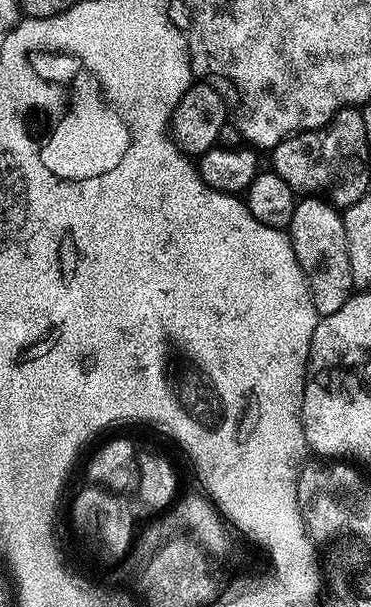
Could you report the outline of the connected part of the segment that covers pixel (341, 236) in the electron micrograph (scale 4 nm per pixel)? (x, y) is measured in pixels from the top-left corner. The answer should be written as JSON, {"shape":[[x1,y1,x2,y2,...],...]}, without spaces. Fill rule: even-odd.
{"shape":[[307,194,296,203,293,210,293,222,289,229,293,254,297,254,297,262,307,279,309,294,313,298,313,306,319,311,320,317,341,310,345,302,353,294,353,270,349,270,349,242,345,242,345,226,340,209,326,199,315,194]]}

